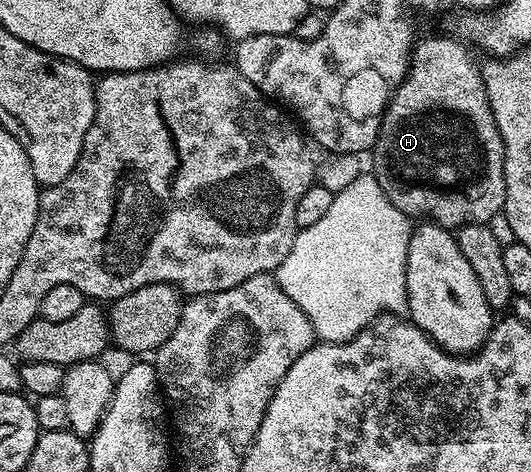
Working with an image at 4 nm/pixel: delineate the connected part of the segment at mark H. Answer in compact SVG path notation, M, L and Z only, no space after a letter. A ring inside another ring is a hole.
M450 36L416 41L409 71L392 89L393 97L381 116L381 124L376 125L377 141L371 149L371 173L382 186L383 194L406 216L421 216L417 218L456 230L464 224L483 224L492 221L492 216L502 215L505 207L505 143L491 114L478 61L473 61L468 52L470 49L460 39Z

